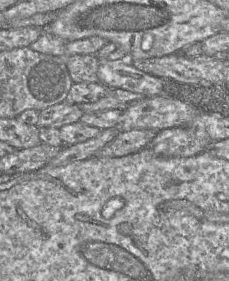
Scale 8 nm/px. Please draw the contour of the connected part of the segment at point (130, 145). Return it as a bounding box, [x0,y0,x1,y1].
[97,129,158,157]

